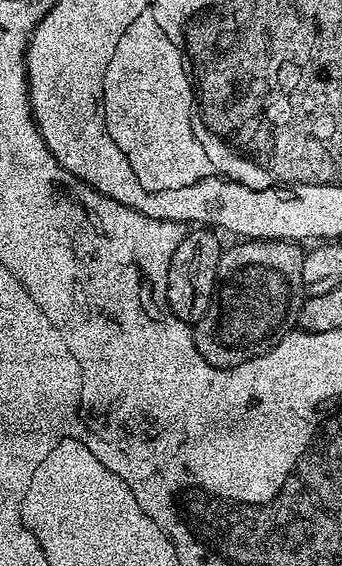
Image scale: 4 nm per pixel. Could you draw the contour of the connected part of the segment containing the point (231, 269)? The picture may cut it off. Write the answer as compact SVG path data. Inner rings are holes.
M239 240L236 246L227 246L217 264L216 283L222 284L211 297L209 308L201 320L194 323L193 333L197 352L210 366L228 370L231 366L245 364L245 360L253 360L253 356L261 356L269 348L273 348L284 334L288 333L293 322L293 302L291 294L304 293L301 280L304 247L295 240Z

